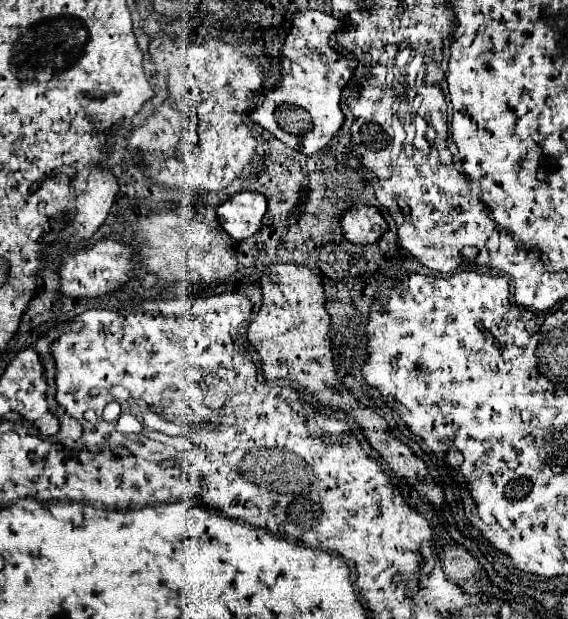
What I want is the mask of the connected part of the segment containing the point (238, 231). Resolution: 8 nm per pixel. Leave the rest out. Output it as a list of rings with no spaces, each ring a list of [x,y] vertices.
[[[239,191],[217,207],[221,227],[237,241],[251,237],[267,211],[267,199],[257,191]]]

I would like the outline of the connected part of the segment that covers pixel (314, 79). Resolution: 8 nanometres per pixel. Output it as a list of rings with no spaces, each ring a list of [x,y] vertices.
[[[297,11],[291,19],[291,31],[281,47],[281,81],[255,97],[251,121],[273,133],[285,145],[313,155],[323,149],[343,125],[339,107],[341,91],[353,75],[357,61],[347,59],[331,49],[329,39],[341,27],[341,21],[321,11]]]

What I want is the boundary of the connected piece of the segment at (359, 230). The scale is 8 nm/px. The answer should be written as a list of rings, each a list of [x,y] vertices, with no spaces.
[[[351,205],[341,215],[341,229],[347,241],[355,245],[375,243],[385,231],[387,223],[373,205]]]

